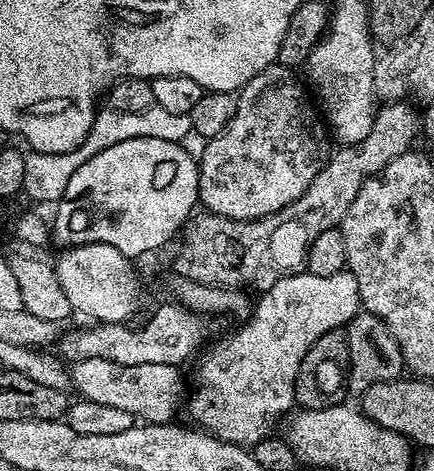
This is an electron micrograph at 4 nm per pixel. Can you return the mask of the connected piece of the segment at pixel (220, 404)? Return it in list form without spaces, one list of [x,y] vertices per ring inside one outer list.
[[[349,269],[332,273],[332,277],[316,277],[309,273],[284,277],[257,298],[258,304],[255,307],[253,304],[245,320],[247,323],[235,335],[216,344],[199,365],[198,383],[202,388],[190,399],[190,415],[205,434],[247,449],[271,434],[274,415],[285,416],[295,406],[296,373],[300,369],[300,361],[304,361],[304,353],[308,353],[324,333],[345,328],[362,307],[358,282]]]

